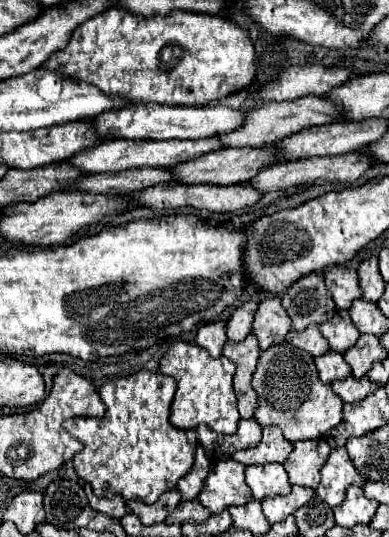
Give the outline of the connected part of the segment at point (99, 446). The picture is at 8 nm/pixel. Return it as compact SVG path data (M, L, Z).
M138 371L128 377L108 381L100 387L100 399L106 405L102 419L74 417L62 423L84 449L74 455L78 477L92 485L98 497L122 495L124 499L140 499L154 503L166 489L174 489L194 465L198 445L196 431L180 431L168 423L170 405L176 383L152 371Z

